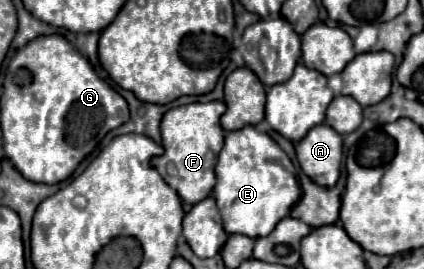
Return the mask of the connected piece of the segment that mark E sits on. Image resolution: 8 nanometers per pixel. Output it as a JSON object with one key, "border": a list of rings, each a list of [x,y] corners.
{"border":[[[251,125],[225,135],[215,175],[217,185],[213,189],[213,197],[223,217],[223,229],[229,235],[241,233],[251,239],[265,237],[283,217],[291,213],[301,197],[301,187],[295,177],[297,171],[289,155],[267,133],[257,131]]]}

